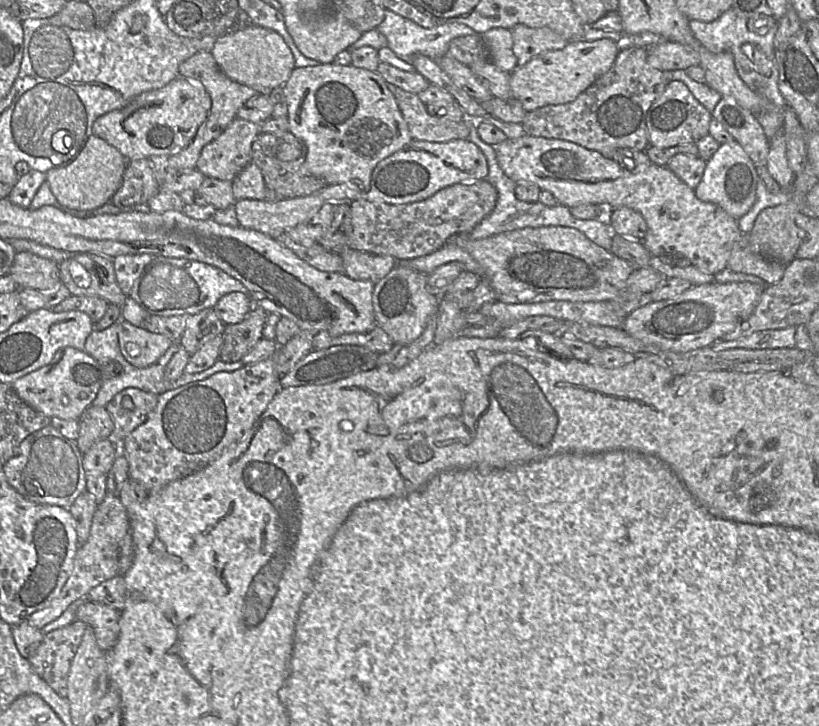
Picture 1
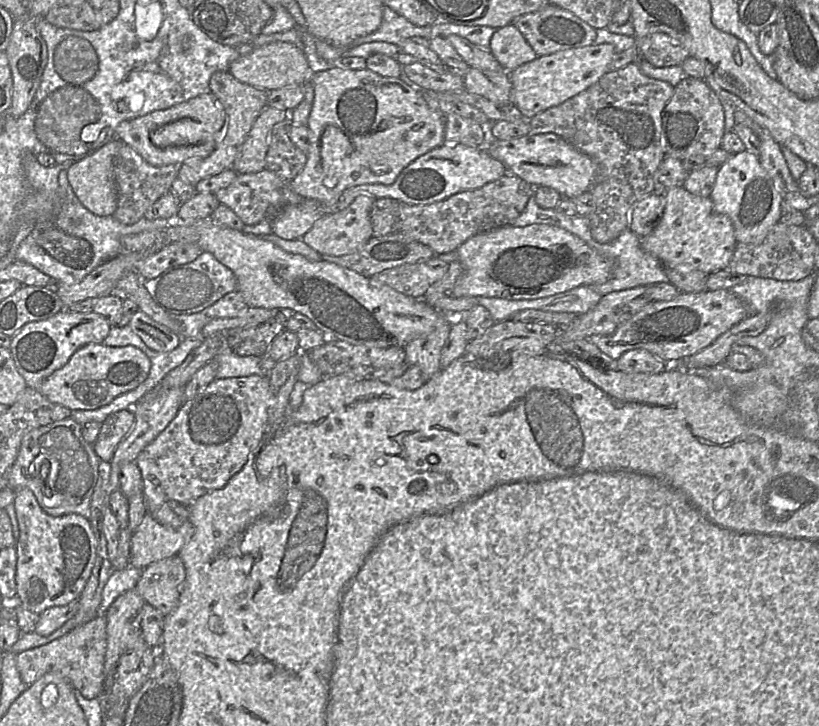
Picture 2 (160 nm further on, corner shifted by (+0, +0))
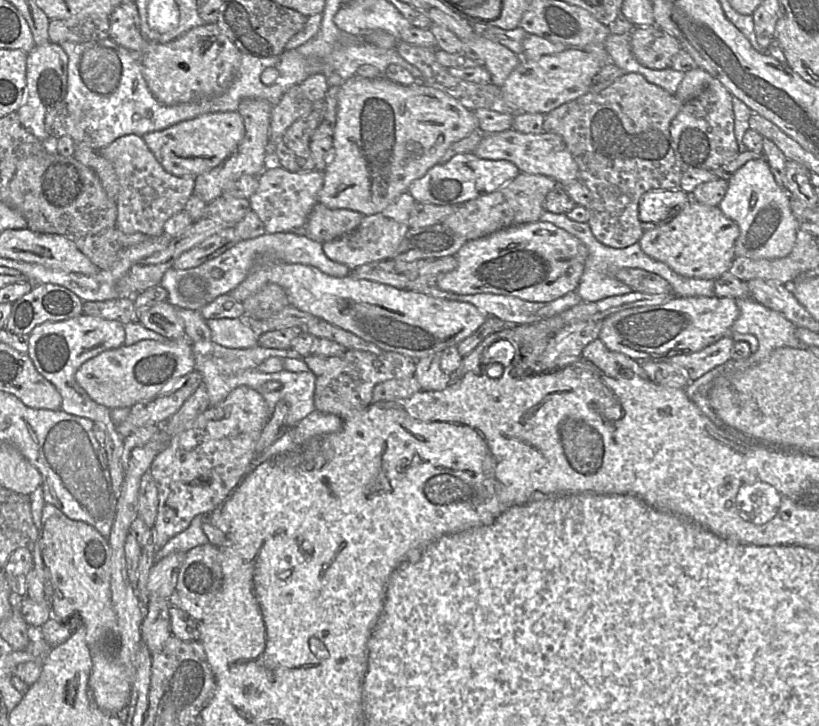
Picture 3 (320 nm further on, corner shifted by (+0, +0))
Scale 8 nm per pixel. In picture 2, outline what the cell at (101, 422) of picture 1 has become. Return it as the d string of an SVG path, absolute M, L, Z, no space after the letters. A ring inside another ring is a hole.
M126 409L110 414L101 424L92 447L101 461L111 462L118 444L128 435L135 422L134 414Z

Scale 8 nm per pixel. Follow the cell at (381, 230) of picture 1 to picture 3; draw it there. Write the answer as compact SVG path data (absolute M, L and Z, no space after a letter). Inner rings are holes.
M521 173L500 189L457 206L441 224L467 241L474 241L506 228L538 222L544 212L546 196L557 185L551 177Z

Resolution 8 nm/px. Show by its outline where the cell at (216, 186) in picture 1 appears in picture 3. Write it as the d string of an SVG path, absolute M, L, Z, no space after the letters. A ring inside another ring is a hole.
M275 163L269 164L258 176L258 188L248 200L251 209L263 222L266 232L295 232L303 230L308 217L319 202L318 195L323 186L322 171L291 172Z

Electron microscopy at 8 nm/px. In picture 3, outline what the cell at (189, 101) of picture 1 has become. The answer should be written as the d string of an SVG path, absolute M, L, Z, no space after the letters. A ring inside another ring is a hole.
M237 111L211 112L178 122L163 130L148 132L142 138L159 164L170 174L196 177L218 166L232 153L245 135L242 116Z

